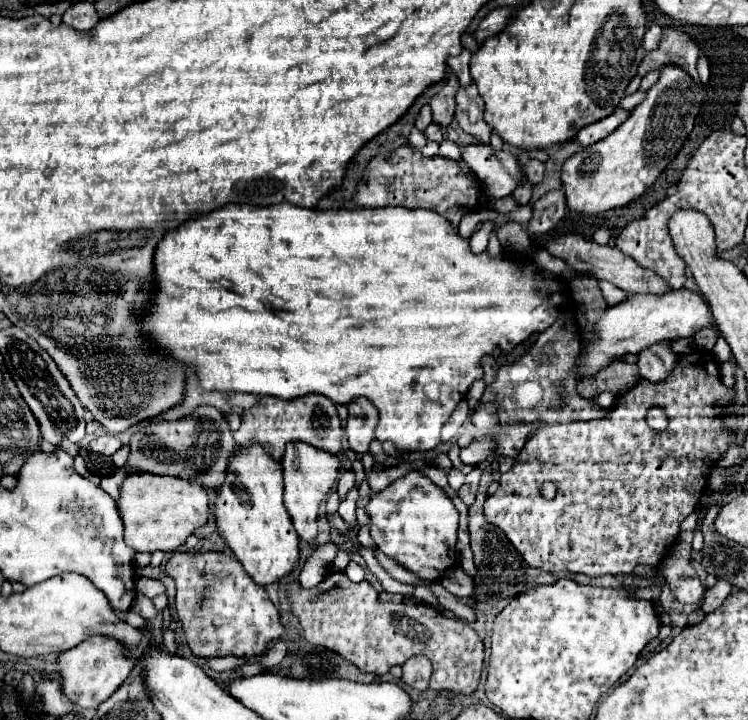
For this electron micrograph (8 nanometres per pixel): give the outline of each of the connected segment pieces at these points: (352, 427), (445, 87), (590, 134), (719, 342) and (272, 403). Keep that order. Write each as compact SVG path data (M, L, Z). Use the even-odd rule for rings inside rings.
M354 398L346 404L348 424L346 438L354 452L368 452L368 444L374 440L374 428L378 424L378 410L368 398Z
M450 72L446 76L446 80L442 82L442 88L436 96L430 98L430 108L432 108L432 118L436 124L450 124L452 116L454 116L454 94L458 90L458 78L454 76L454 72Z
M618 108L618 110L612 112L610 116L606 116L606 118L602 118L602 120L598 120L598 122L588 124L588 126L584 126L582 130L578 130L574 140L576 140L578 144L582 144L582 146L590 146L590 144L606 138L606 134L610 134L612 130L616 130L616 126L620 126L626 116L628 116L628 112Z
M718 334L716 338L716 346L714 346L714 356L718 358L718 362L728 362L732 358L732 352L730 352L730 346L724 342L724 338Z
M306 394L294 400L280 400L274 396L260 396L258 402L242 414L242 426L234 432L238 444L250 444L252 440L262 444L276 460L282 458L288 442L308 442L326 452L338 454L342 450L342 424L336 414L336 406L322 394Z

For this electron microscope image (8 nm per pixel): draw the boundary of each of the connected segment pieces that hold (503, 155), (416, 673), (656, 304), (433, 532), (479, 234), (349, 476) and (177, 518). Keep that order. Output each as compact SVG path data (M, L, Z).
M474 142L460 146L462 160L482 178L494 198L504 198L520 184L520 166L512 152L494 150L490 144Z
M412 656L410 660L406 660L402 664L402 680L416 688L416 690L426 690L428 688L428 680L432 676L432 664L426 656Z
M688 288L670 290L666 294L634 294L628 300L610 306L606 314L594 326L594 336L584 350L584 356L578 358L578 376L586 376L608 364L608 360L622 358L624 354L636 354L638 350L652 346L654 342L674 340L674 338L692 338L702 328L716 328L710 306L704 298Z
M410 470L378 494L366 506L370 516L370 534L376 546L420 578L440 580L442 574L456 564L456 530L458 510L450 496L438 488L424 472Z
M490 220L484 222L481 229L477 230L470 238L469 244L473 253L483 252L488 245L489 237L494 228L494 224Z
M344 470L342 476L340 476L340 480L338 480L338 494L340 494L340 498L344 498L346 492L348 492L354 484L356 484L356 474L354 474L354 470Z
M128 472L120 484L120 498L116 504L124 522L124 542L136 552L174 552L196 528L204 526L210 516L206 488L182 482L182 478L146 472Z

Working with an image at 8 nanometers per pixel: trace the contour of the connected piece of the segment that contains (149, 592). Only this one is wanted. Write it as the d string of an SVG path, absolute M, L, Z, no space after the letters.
M140 576L136 580L136 592L142 594L142 596L148 596L148 598L154 598L158 594L164 594L164 584L156 578L146 578L146 576Z

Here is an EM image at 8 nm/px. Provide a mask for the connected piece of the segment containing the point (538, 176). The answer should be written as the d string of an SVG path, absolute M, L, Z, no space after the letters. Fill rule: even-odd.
M528 160L528 164L524 166L524 172L528 174L528 178L530 178L532 184L538 184L544 178L544 162L540 162L540 160Z

